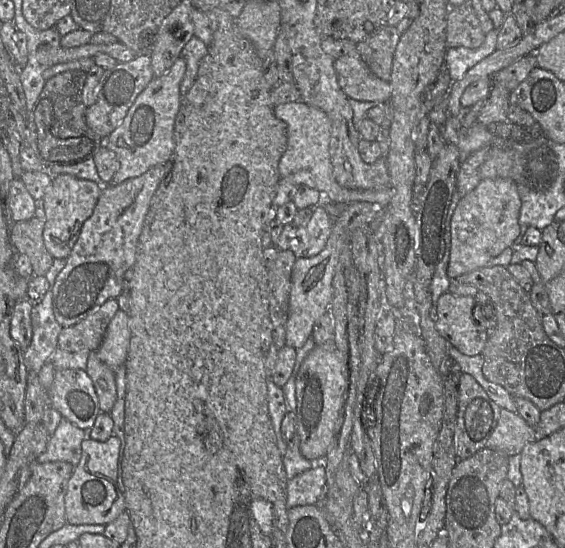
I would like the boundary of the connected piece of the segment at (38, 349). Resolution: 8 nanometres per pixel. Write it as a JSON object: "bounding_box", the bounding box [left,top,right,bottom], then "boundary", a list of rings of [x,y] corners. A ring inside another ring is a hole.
{"bounding_box":[24,290,62,373],"boundary":[[[48,290],[43,299],[31,310],[32,340],[24,351],[24,364],[28,373],[39,373],[45,362],[58,348],[62,326],[56,321],[52,308],[53,293]]]}

